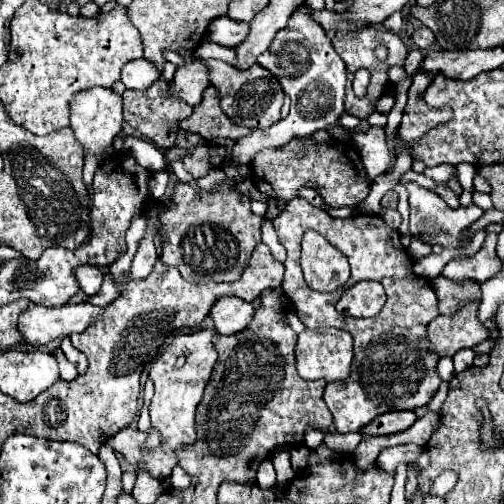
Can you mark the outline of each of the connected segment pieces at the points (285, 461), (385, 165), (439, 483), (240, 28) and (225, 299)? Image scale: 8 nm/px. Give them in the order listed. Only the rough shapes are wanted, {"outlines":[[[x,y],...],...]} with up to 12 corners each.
{"outlines":[[[289,453],[273,455],[277,485],[293,479]],[[381,127],[353,131],[369,181],[393,167]],[[445,471],[431,487],[431,495],[445,497],[455,485],[455,473]],[[229,17],[209,25],[207,39],[237,47],[247,37],[247,25]],[[219,297],[209,317],[219,335],[235,335],[253,319],[251,303]]]}

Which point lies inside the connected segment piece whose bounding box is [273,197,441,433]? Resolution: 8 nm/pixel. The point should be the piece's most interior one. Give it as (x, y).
(392, 370)

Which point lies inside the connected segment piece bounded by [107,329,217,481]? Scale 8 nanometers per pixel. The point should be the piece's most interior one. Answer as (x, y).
(178, 390)

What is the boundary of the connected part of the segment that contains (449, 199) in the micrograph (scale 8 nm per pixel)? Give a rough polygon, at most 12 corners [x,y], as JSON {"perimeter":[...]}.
{"perimeter":[[437,184],[438,194],[451,208],[460,206],[457,196],[446,184]]}

